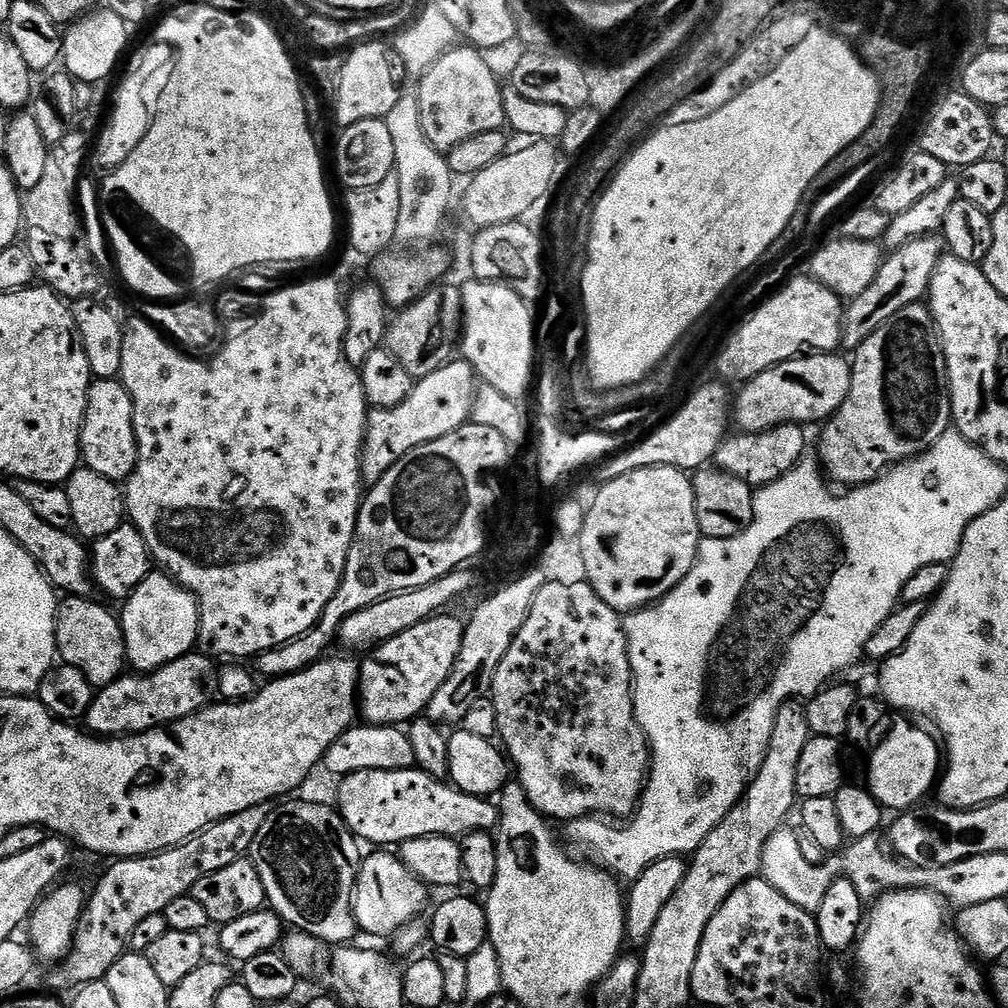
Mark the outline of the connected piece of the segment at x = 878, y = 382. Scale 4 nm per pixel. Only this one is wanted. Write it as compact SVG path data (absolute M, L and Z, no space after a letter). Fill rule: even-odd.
M927 303L911 304L898 310L894 318L886 318L886 322L882 322L882 326L855 349L854 356L850 394L846 394L846 402L842 402L840 409L823 425L824 433L820 436L818 460L822 471L833 485L844 484L840 486L869 484L883 476L892 465L922 455L942 438L942 434L950 431L953 423L944 347L940 344L936 319Z

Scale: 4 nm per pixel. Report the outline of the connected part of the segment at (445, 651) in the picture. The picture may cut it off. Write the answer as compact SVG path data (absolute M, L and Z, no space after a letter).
M437 614L429 620L410 626L402 634L383 641L376 656L360 664L358 712L369 724L404 726L427 709L430 698L456 665L458 650L464 641L465 621L456 616Z

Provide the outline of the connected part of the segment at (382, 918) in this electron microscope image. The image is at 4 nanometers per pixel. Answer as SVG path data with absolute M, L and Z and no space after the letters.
M376 850L373 856L365 855L356 879L356 894L352 909L356 915L356 927L361 933L391 938L400 927L425 915L429 885L424 884L400 861L399 855L388 850Z

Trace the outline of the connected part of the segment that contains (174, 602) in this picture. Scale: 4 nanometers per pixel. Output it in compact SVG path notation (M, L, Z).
M154 570L133 590L127 600L123 601L124 613L119 613L120 629L124 635L124 655L127 663L132 664L137 673L156 672L162 666L182 658L187 652L197 647L200 638L200 603L192 593L186 591L177 580L172 579L167 571Z

